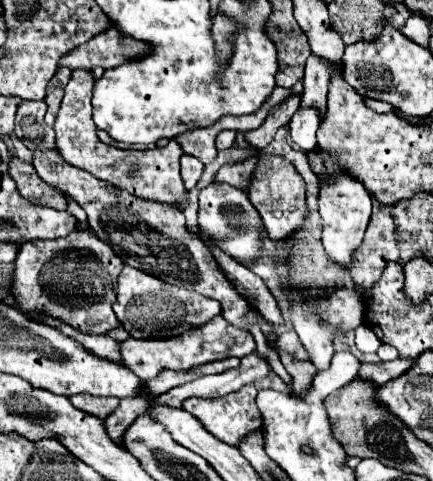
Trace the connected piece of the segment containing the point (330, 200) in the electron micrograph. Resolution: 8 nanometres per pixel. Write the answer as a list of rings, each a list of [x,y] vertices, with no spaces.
[[[333,176],[333,180],[327,184],[327,188],[321,188],[319,192],[319,214],[323,218],[323,246],[327,256],[341,264],[343,268],[351,270],[353,250],[361,244],[365,226],[369,224],[371,216],[371,198],[365,190],[365,186],[357,180],[351,180],[349,176]]]

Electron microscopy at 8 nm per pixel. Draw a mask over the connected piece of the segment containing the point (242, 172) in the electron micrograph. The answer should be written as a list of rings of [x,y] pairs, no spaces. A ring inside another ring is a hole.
[[[255,156],[249,158],[249,160],[243,160],[243,162],[227,164],[217,172],[215,182],[227,182],[227,184],[239,188],[239,190],[247,190],[255,166],[257,166],[257,158]]]

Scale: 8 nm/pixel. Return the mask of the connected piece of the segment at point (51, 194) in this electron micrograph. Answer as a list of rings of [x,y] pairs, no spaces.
[[[33,168],[17,170],[13,180],[15,180],[21,196],[31,200],[33,204],[41,204],[41,206],[49,206],[49,208],[57,208],[57,210],[67,208],[65,196],[61,196],[61,192],[57,192],[57,188],[53,188],[51,184],[45,184]]]

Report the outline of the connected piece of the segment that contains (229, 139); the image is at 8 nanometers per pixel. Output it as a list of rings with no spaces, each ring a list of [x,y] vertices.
[[[225,130],[225,132],[221,132],[221,134],[217,136],[217,140],[215,140],[215,148],[217,148],[217,150],[227,150],[227,148],[231,148],[233,140],[235,140],[235,132]]]

